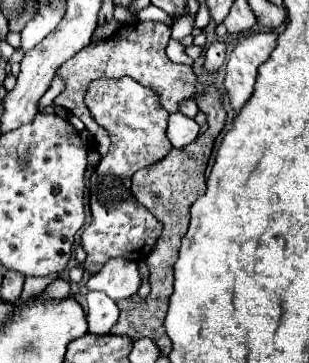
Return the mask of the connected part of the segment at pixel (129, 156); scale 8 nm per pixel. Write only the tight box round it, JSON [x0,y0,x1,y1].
[81,77,173,273]

